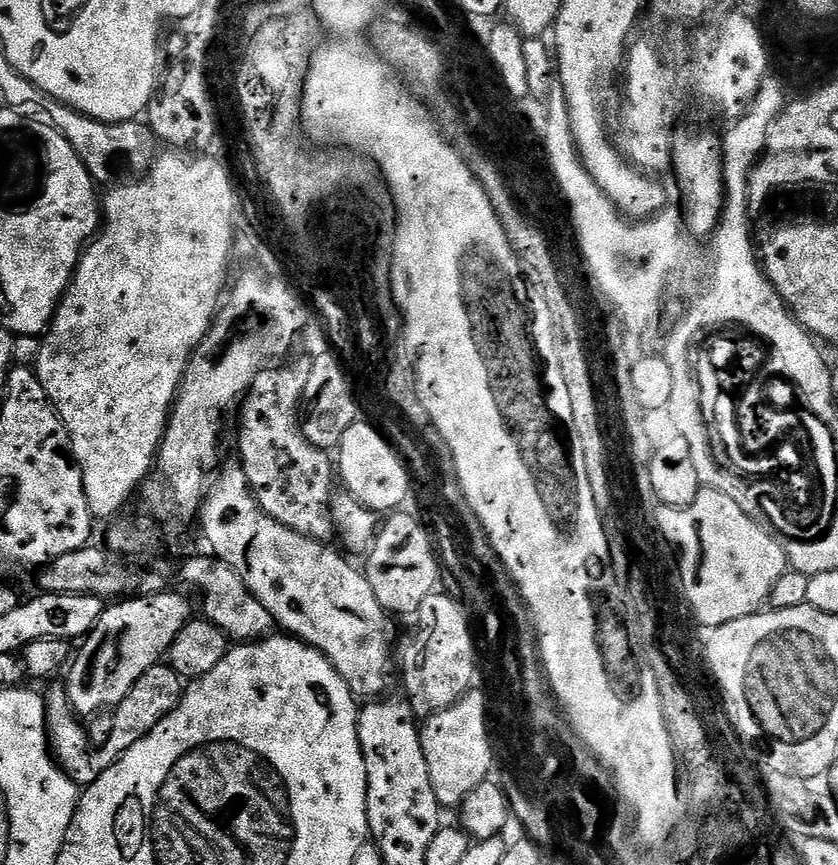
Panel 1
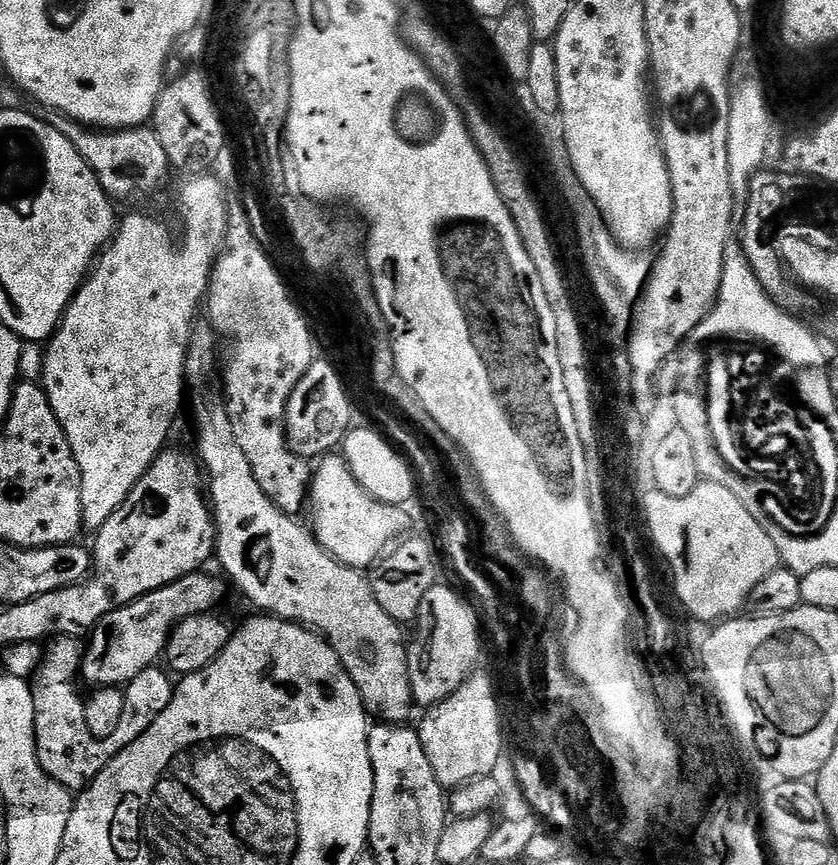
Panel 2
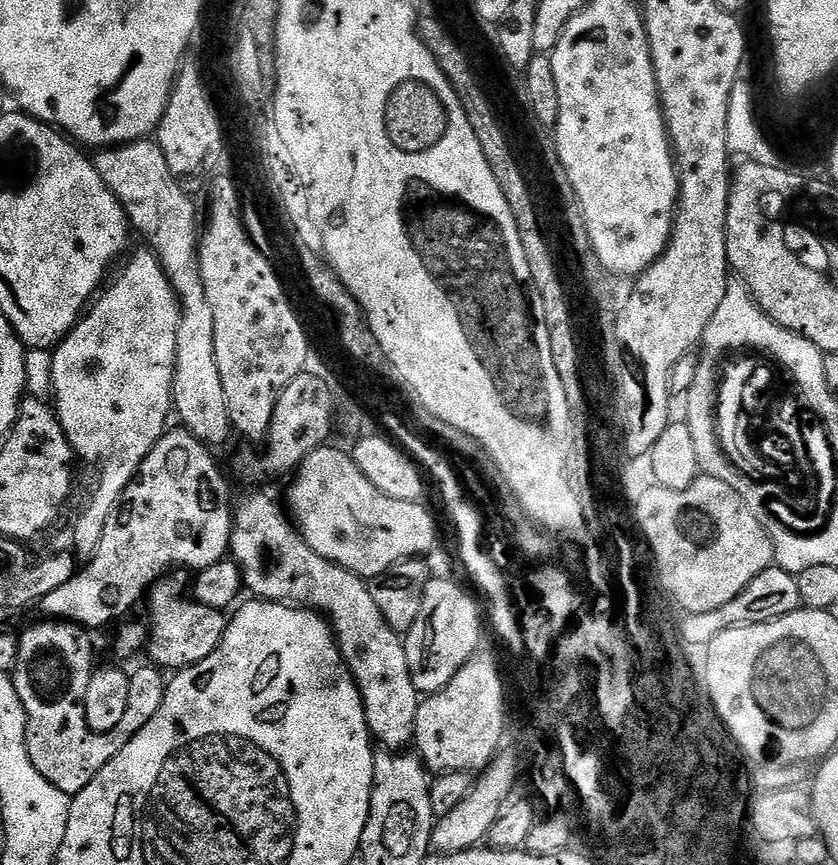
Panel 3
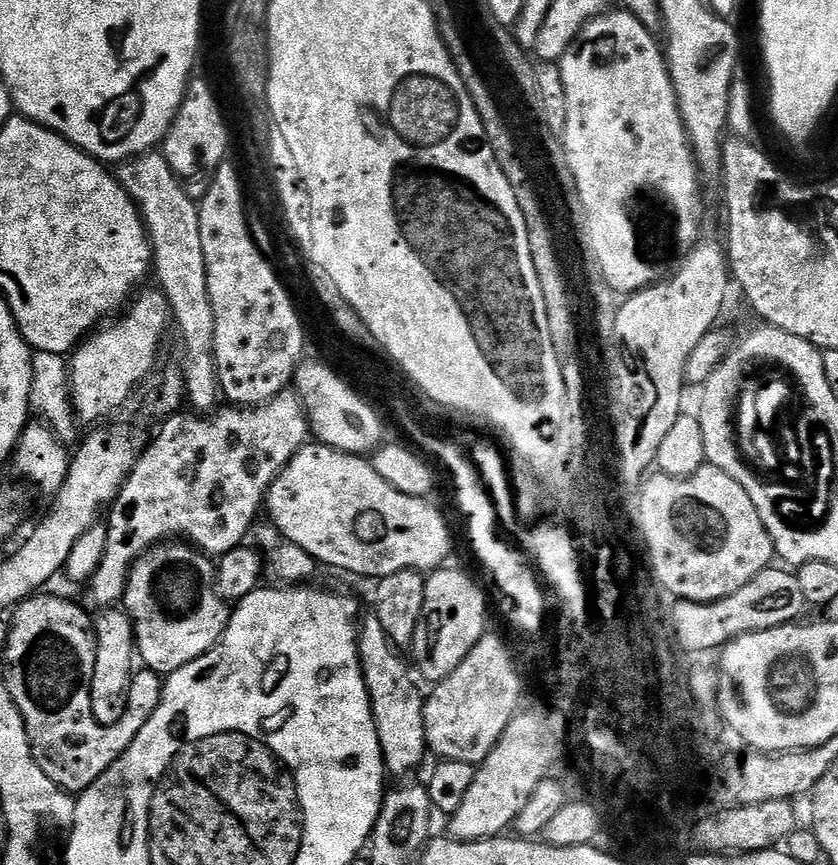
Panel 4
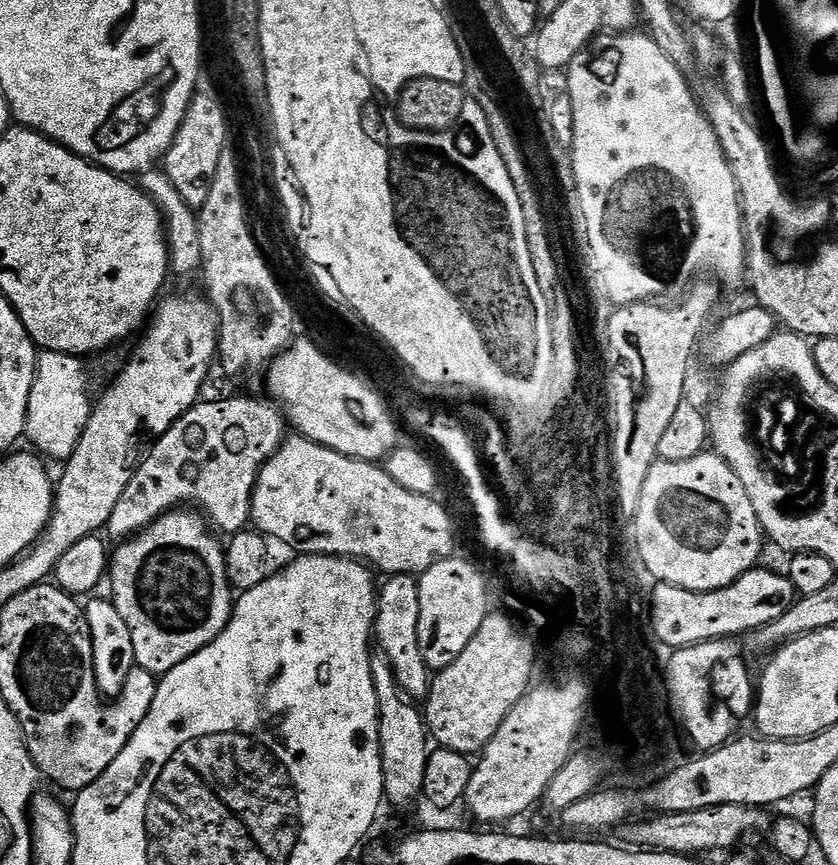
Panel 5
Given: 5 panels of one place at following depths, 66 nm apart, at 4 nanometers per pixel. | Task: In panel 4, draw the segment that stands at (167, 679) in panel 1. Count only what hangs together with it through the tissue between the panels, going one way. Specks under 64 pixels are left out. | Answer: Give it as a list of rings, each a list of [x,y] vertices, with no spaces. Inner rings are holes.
[[[37,594],[24,600],[13,609],[10,619],[7,650],[2,654],[4,672],[2,679],[10,690],[10,696],[22,714],[32,757],[42,766],[46,778],[69,794],[85,792],[98,777],[126,751],[130,742],[138,738],[138,730],[150,722],[150,714],[158,710],[162,698],[164,680],[161,673],[140,670],[132,677],[129,704],[122,718],[113,725],[100,725],[91,712],[91,678],[95,674],[96,636],[93,617],[72,600],[60,596]]]

